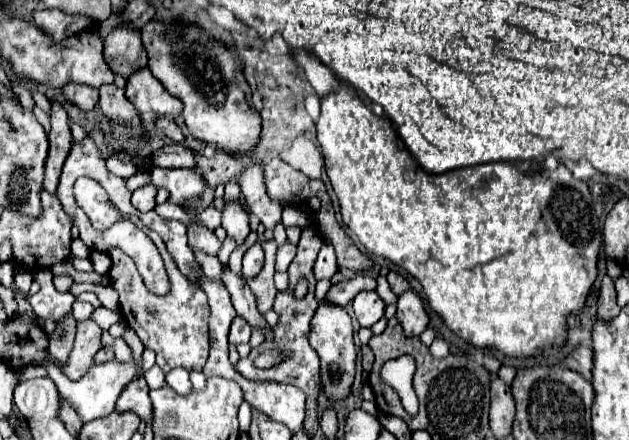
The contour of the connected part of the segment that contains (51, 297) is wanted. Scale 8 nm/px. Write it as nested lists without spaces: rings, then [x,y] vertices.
[[[49,270],[37,272],[35,280],[39,282],[41,290],[35,296],[29,296],[29,304],[33,306],[33,312],[39,318],[53,318],[55,322],[61,322],[67,312],[71,310],[75,296],[69,292],[59,292],[53,286],[53,274]]]

